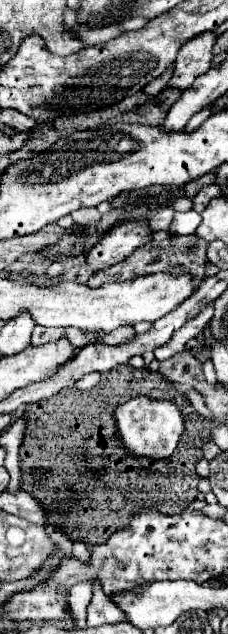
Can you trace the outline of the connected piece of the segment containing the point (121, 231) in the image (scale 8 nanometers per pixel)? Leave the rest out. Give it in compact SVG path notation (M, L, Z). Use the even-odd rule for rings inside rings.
M124 222L122 226L116 226L110 230L98 246L94 246L88 256L88 272L106 270L112 264L118 264L126 256L130 256L136 248L142 244L148 244L152 240L152 234L146 224L142 222Z

